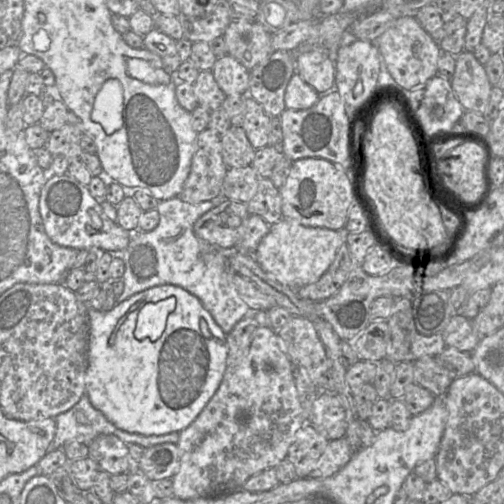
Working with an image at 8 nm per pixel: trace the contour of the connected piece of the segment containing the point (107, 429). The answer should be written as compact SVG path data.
M86 394L71 409L56 416L55 421L56 432L50 450L61 449L66 443L73 441L89 445L101 434L115 435L126 444L137 444L143 448L162 443L177 445L179 441L179 432L144 436L117 428L92 406Z

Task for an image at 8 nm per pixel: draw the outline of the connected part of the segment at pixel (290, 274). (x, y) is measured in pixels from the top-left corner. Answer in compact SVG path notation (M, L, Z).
M282 218L270 225L269 232L259 243L254 257L262 269L271 274L278 282L294 289L315 283L333 262L345 237L339 231L308 227L289 219Z

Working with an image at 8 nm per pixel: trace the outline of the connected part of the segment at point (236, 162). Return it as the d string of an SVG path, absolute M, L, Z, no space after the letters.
M230 126L221 135L222 157L228 168L252 165L255 151L241 126Z

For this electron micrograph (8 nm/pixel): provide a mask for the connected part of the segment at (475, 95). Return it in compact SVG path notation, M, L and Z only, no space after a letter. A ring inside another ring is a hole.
M463 51L456 56L455 71L450 81L454 93L465 111L487 115L487 106L493 86L488 79L485 66L479 63L473 52Z

